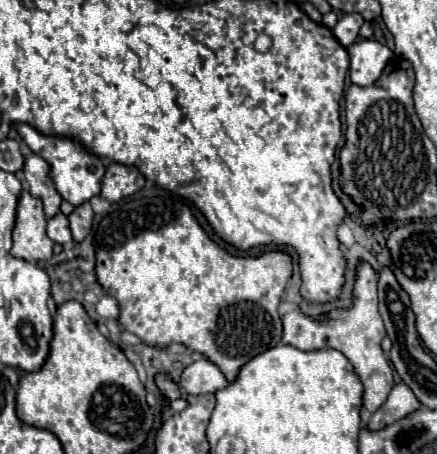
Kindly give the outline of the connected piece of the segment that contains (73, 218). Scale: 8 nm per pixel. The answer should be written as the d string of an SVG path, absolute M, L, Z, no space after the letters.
M84 203L80 207L74 209L74 213L68 217L70 221L70 229L72 229L72 237L74 243L82 243L84 237L92 231L92 221L94 221L94 213L90 203Z

